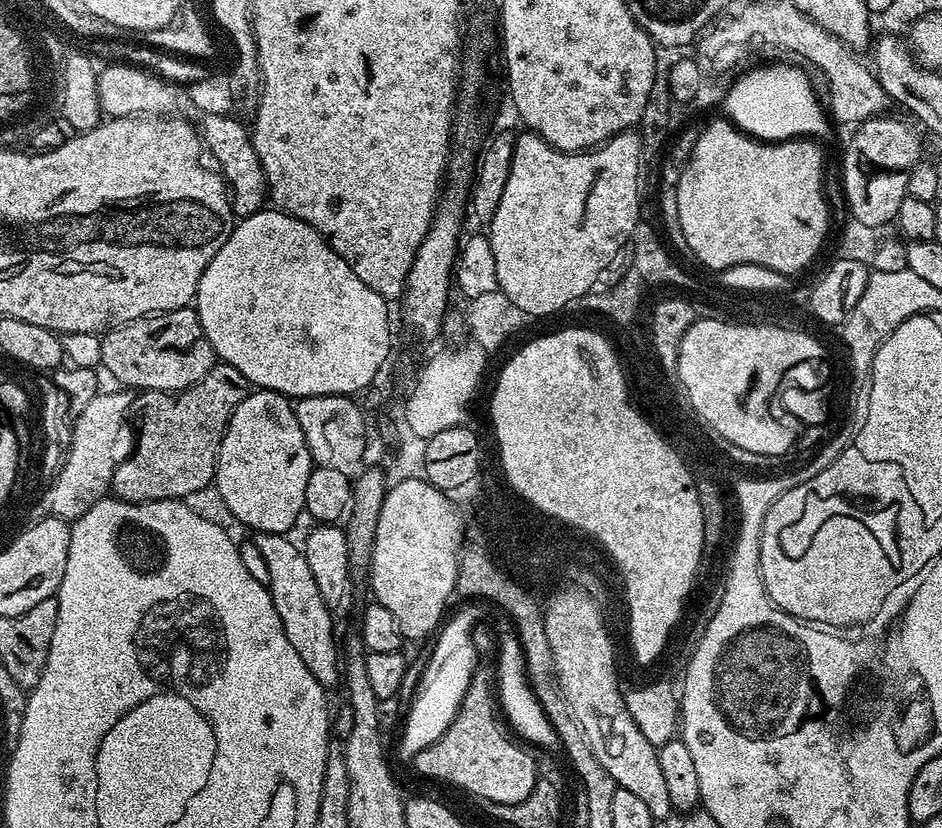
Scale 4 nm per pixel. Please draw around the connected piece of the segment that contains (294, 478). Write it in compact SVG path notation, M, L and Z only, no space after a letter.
M252 390L232 412L228 420L228 429L220 443L220 452L216 455L216 479L214 489L220 495L228 512L240 524L257 532L291 533L296 519L304 512L306 481L310 478L314 463L311 450L307 448L306 437L295 417L294 404L289 397L280 392Z

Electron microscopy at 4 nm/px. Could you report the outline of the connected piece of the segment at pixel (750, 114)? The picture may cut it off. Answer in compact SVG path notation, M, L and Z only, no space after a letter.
M772 62L754 66L730 85L722 101L725 117L753 139L765 142L797 138L823 140L828 137L833 123L818 102L815 87L806 72L788 63Z

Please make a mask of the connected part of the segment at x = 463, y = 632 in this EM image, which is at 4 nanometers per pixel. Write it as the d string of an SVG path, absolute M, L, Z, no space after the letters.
M460 608L451 616L452 613L441 623L431 641L432 653L424 664L424 673L416 684L408 717L404 720L404 733L400 736L400 756L408 762L415 761L418 753L426 750L426 746L438 742L438 738L442 738L442 734L450 730L450 722L454 722L462 706L462 698L466 698L470 678L474 678L478 657L472 631L480 620L480 612L476 608Z

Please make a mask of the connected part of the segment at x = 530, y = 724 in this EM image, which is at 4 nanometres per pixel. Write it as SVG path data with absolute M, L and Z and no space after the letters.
M500 617L496 632L498 634L498 656L494 659L494 670L496 673L496 693L499 709L504 714L509 724L514 728L513 733L519 738L524 738L529 745L536 744L546 750L557 751L560 748L560 739L553 724L546 717L541 704L537 701L531 685L528 682L528 675L525 670L524 648L513 629L511 621L507 617Z

